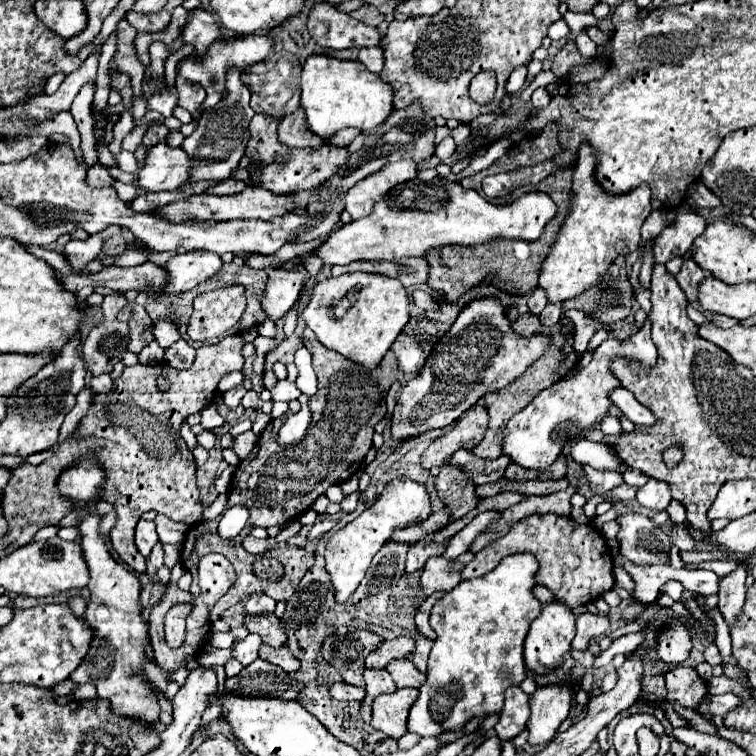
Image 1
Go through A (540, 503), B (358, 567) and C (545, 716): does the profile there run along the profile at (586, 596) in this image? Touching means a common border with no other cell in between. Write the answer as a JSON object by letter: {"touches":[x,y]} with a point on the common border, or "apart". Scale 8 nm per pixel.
{"A":{"touches":[521,520]},"B":"apart","C":"apart"}

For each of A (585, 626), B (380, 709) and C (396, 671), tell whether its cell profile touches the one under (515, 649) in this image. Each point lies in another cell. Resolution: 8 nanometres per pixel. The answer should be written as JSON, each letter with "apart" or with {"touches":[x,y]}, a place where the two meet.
{"A":"apart","B":{"touches":[410,709]},"C":{"touches":[424,681]}}

